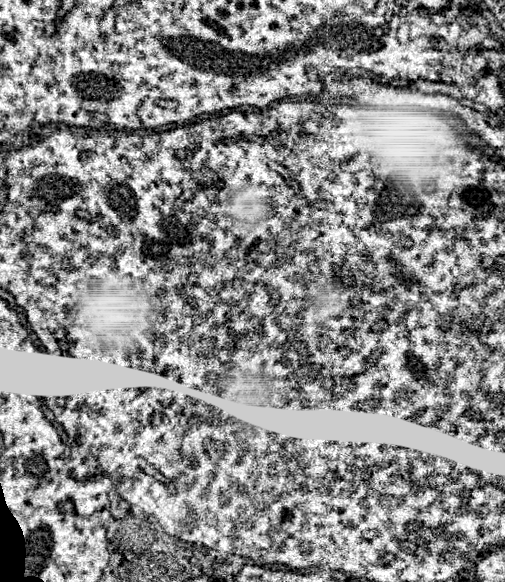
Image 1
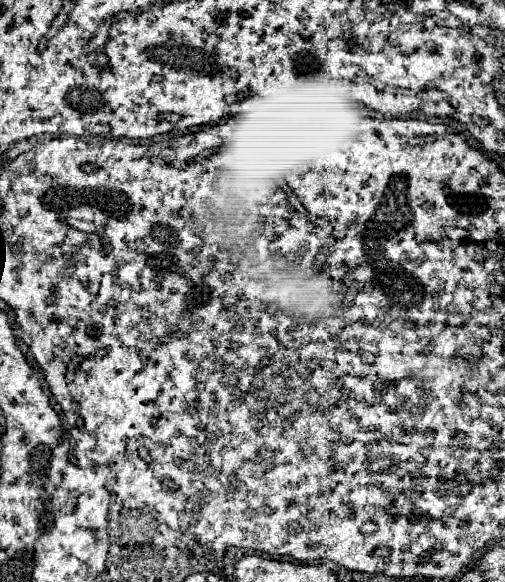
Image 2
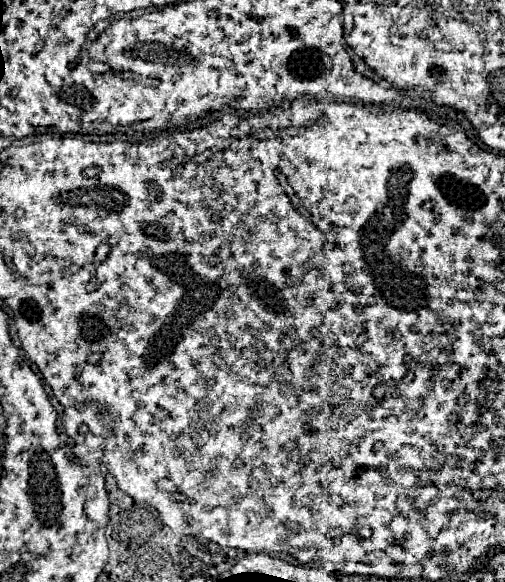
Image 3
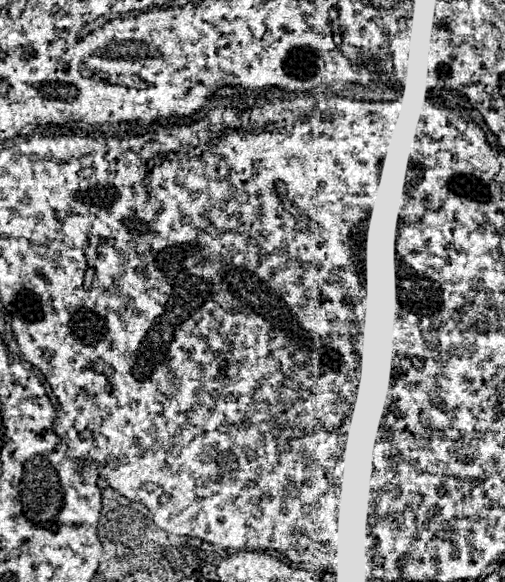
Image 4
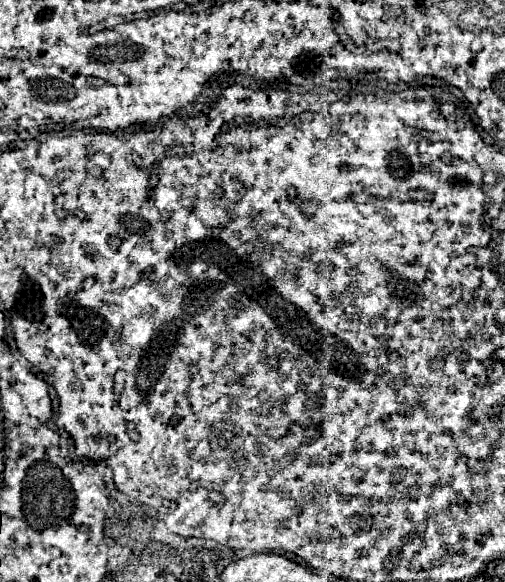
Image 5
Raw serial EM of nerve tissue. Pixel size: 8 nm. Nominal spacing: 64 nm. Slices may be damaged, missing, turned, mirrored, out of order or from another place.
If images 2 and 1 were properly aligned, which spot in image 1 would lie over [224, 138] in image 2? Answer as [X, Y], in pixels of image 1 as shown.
[225, 128]

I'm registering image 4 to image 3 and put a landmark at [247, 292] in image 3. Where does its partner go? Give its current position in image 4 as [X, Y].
[236, 290]

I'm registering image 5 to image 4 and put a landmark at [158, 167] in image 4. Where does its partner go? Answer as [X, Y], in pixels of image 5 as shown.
[166, 168]

